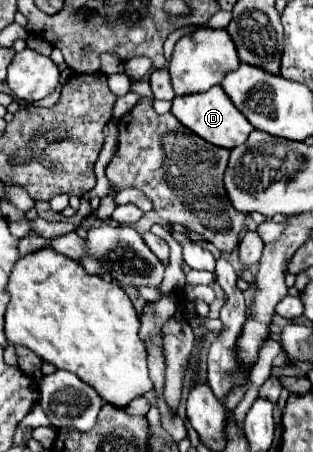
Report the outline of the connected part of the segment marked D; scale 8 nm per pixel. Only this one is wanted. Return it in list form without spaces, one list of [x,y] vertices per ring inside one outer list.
[[[210,87],[210,91],[198,93],[198,95],[176,95],[172,99],[172,115],[186,125],[192,133],[200,135],[202,139],[210,141],[218,147],[234,149],[238,143],[244,143],[248,135],[254,131],[254,127],[248,123],[248,119],[230,103],[230,97],[222,91],[222,87]]]

